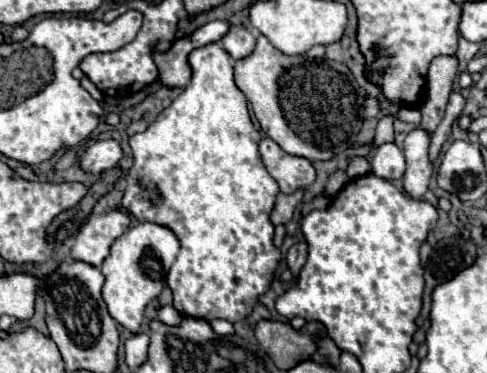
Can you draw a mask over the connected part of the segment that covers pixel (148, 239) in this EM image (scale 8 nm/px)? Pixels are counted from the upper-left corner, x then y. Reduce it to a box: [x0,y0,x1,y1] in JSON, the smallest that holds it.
[101,222,179,332]

